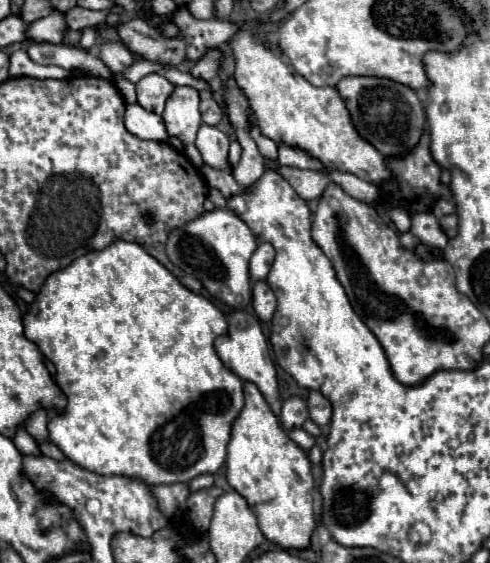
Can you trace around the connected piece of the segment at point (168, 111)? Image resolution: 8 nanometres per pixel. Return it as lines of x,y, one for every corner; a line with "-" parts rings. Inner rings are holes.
175,86
163,112
165,128
169,136
179,138
185,144
185,156
197,166
203,166
201,154
195,148
195,134
201,126
199,114
199,92
191,86

